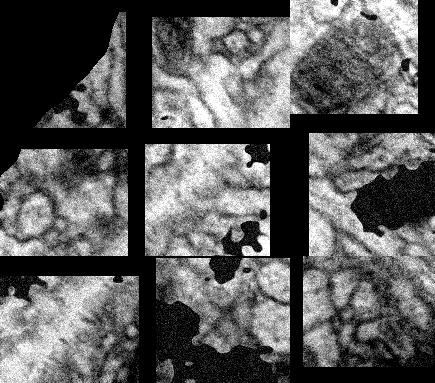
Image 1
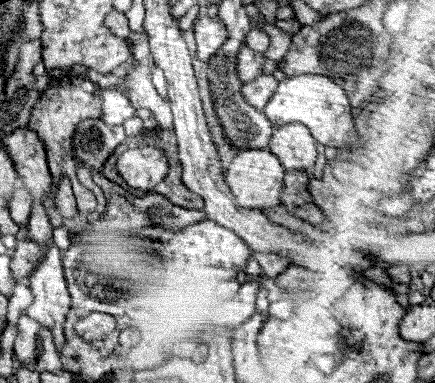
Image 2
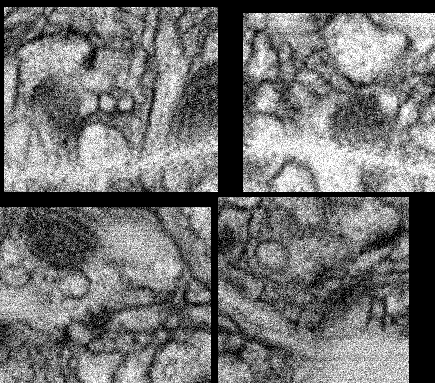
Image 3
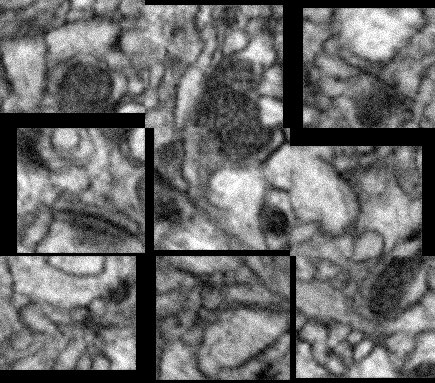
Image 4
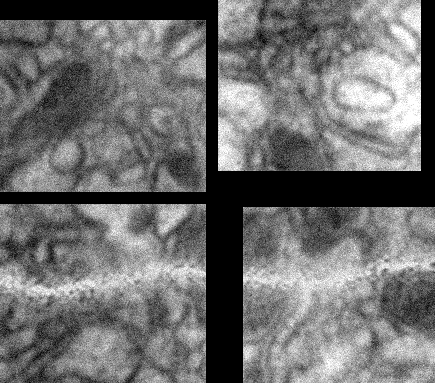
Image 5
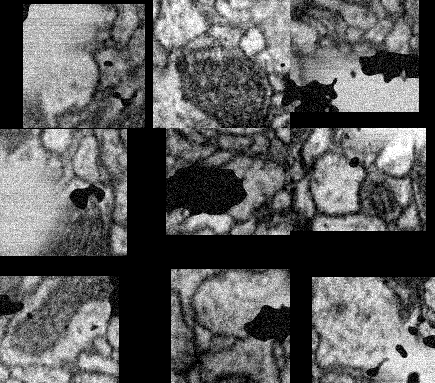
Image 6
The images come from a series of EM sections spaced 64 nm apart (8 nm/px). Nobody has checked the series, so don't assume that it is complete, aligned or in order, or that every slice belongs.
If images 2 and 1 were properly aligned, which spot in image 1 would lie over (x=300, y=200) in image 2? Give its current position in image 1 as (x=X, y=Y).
(x=218, y=249)

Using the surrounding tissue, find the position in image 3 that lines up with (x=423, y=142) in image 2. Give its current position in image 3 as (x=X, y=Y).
(x=350, y=247)

